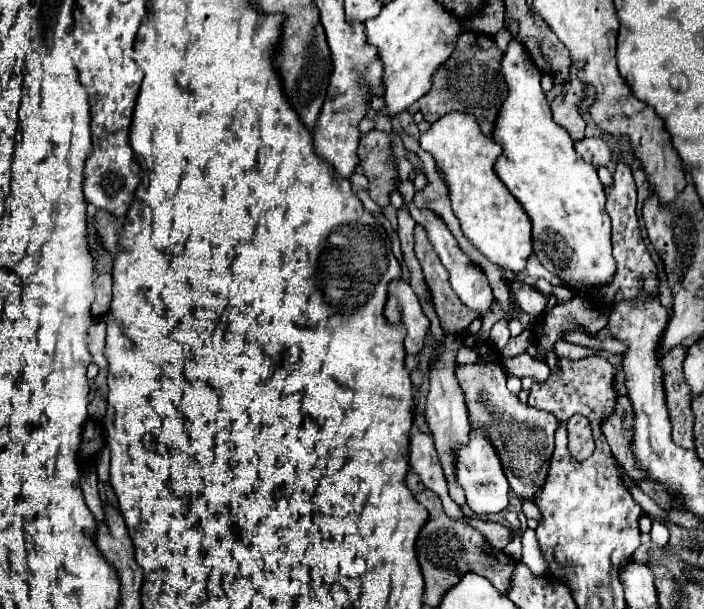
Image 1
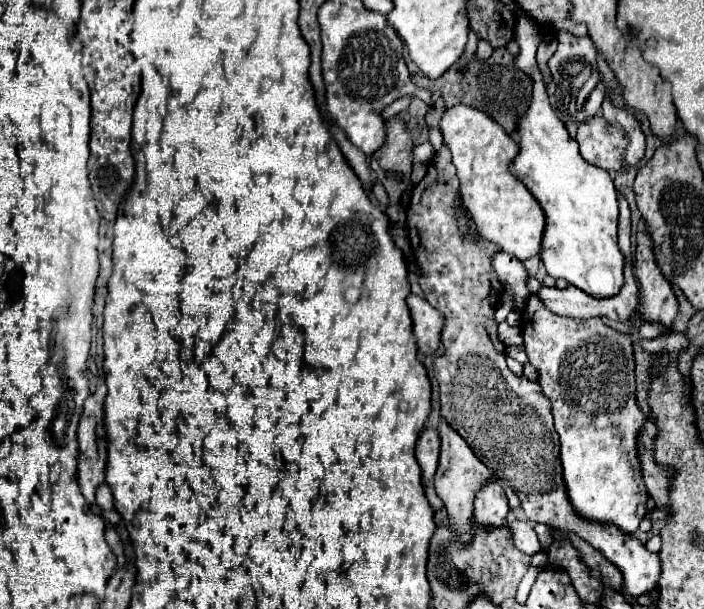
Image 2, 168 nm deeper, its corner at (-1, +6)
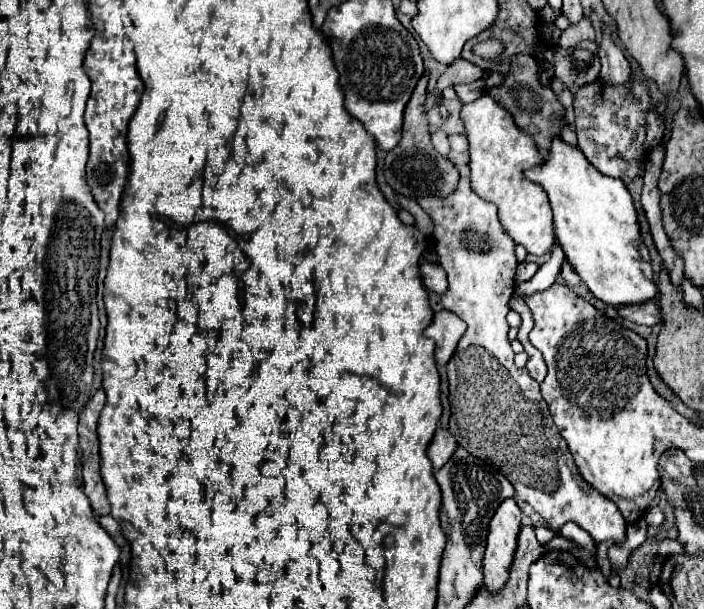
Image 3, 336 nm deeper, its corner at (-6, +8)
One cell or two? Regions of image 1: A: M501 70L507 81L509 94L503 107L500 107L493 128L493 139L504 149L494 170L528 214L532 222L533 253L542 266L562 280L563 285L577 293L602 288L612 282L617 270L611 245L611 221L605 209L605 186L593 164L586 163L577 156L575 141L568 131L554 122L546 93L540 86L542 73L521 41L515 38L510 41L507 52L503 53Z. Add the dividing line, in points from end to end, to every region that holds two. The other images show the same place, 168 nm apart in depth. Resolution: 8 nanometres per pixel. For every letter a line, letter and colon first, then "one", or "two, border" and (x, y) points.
A: one

